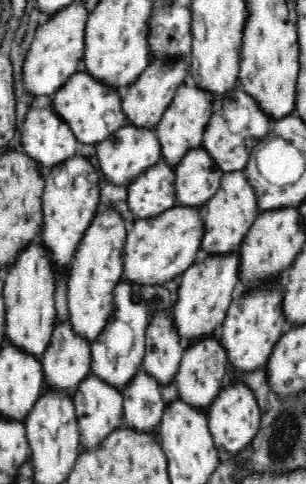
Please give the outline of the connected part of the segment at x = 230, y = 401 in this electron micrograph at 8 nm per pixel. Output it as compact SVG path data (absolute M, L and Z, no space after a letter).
M242 383L224 388L216 398L215 404L207 410L206 415L207 427L215 447L220 453L228 452L230 456L238 456L242 450L246 450L260 430L261 412L256 397Z

